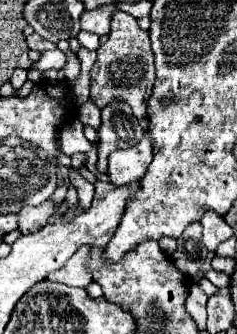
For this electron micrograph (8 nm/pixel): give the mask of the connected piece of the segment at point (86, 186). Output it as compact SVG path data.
M70 169L70 183L76 187L78 209L80 211L88 209L92 203L92 197L94 197L94 185L90 181L86 181L76 169Z

